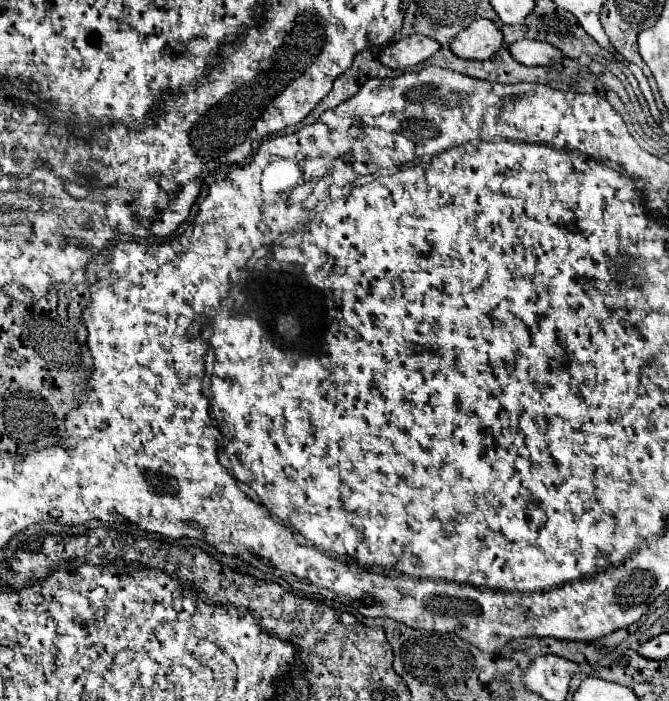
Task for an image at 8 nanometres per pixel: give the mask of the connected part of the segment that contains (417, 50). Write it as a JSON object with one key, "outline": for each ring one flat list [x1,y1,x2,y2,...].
{"outline":[[411,34,405,36,393,44,389,44,379,60,395,70,405,70,405,68,413,68,425,60,429,60,437,50,441,48,441,44,433,38,421,36,421,34]]}

